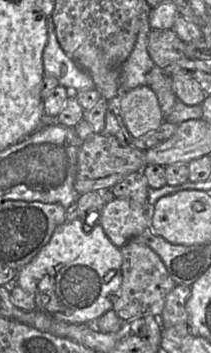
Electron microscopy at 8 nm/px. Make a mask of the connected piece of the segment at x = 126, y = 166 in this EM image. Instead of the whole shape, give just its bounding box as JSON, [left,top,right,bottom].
[74,133,147,196]

